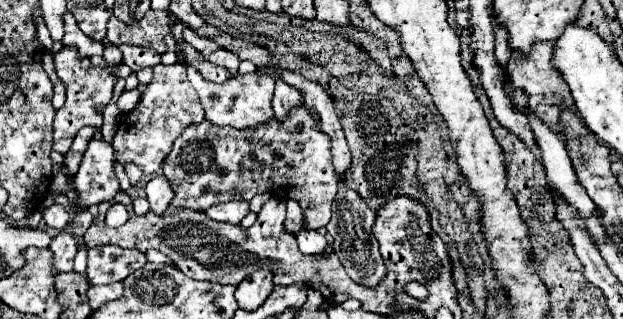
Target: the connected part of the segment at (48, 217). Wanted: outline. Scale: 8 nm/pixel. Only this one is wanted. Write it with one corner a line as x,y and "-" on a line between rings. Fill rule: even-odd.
53,204
53,206
49,206
49,208
43,212
43,222
45,222
47,226
51,226
51,228
63,230
63,228
67,226
67,222
69,222
69,212
67,212
63,206

